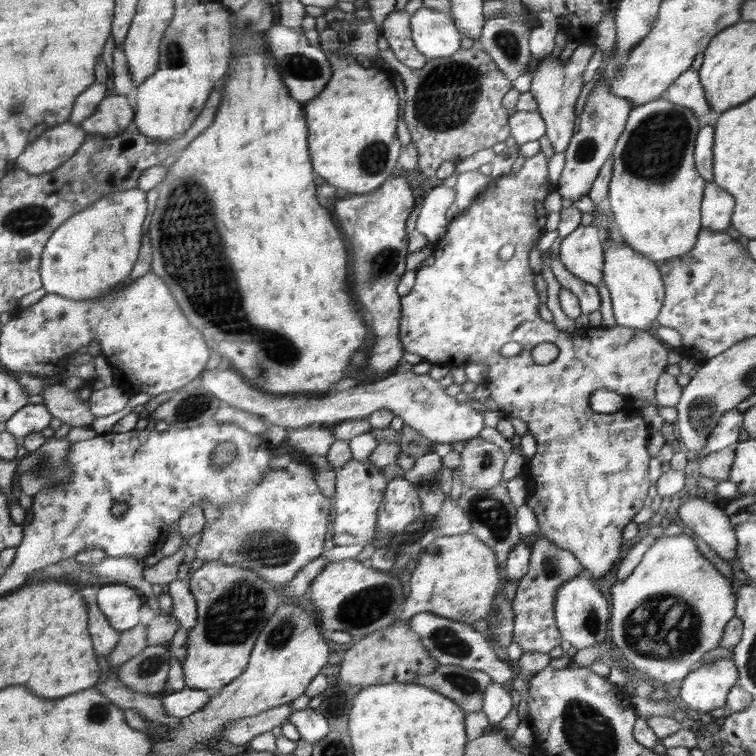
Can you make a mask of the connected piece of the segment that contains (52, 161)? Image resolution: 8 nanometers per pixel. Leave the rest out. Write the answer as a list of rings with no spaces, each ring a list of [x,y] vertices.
[[[72,120],[54,127],[26,149],[16,160],[17,167],[35,175],[56,171],[81,150],[89,135]]]

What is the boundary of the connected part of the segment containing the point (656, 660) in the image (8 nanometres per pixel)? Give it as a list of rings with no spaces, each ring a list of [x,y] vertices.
[[[684,533],[656,539],[634,571],[624,581],[612,585],[612,600],[612,640],[618,651],[628,664],[671,689],[674,682],[684,680],[699,666],[707,652],[720,646],[726,623],[734,617],[734,606],[737,606],[732,584],[698,552],[694,540]]]

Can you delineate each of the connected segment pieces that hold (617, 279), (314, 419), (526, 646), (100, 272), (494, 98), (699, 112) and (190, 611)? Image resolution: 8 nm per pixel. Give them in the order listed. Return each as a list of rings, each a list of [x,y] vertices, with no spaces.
[[[616,226],[612,237],[604,237],[605,262],[604,282],[609,291],[610,303],[618,326],[649,330],[648,326],[657,320],[665,300],[665,283],[660,268],[642,253],[630,248],[618,238]]]
[[[234,368],[204,370],[199,378],[201,385],[226,405],[258,416],[270,416],[270,420],[267,420],[269,426],[276,424],[285,427],[286,430],[310,425],[340,424],[348,419],[368,419],[375,411],[382,409],[390,409],[394,413],[393,417],[401,418],[404,420],[404,425],[414,428],[434,444],[467,442],[478,437],[478,432],[484,428],[482,414],[472,409],[469,403],[461,403],[455,397],[448,396],[439,381],[432,379],[429,374],[418,375],[412,371],[401,370],[364,386],[347,384],[318,397],[282,395],[282,398],[278,398],[272,394],[258,392],[250,388],[248,382]]]
[[[545,537],[532,542],[528,572],[518,583],[516,595],[511,604],[514,613],[513,641],[522,647],[524,653],[542,652],[549,654],[552,648],[556,648],[563,641],[554,618],[556,591],[564,584],[564,581],[577,578],[584,572],[584,565],[580,563],[574,553],[562,549]]]
[[[141,188],[118,192],[98,200],[64,223],[45,248],[41,268],[48,293],[77,301],[108,296],[136,268],[142,224],[146,218],[146,195]]]
[[[480,42],[474,43],[470,49],[462,49],[453,56],[431,59],[420,69],[398,64],[396,72],[402,77],[405,86],[406,104],[403,117],[411,134],[411,140],[418,148],[418,169],[424,176],[436,175],[442,163],[459,162],[466,156],[472,156],[474,152],[504,143],[512,133],[508,112],[504,107],[504,96],[512,90],[509,77],[497,68],[493,58],[485,53]]]
[[[694,69],[682,74],[660,97],[690,107],[697,117],[704,116],[711,111],[699,79],[699,72]]]
[[[177,578],[168,586],[168,594],[172,597],[173,616],[186,630],[193,629],[197,621],[197,602],[190,592],[189,581]]]

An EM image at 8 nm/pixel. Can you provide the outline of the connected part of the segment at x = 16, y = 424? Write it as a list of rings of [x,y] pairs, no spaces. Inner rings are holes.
[[[28,404],[6,423],[6,431],[16,437],[28,437],[50,428],[54,418],[45,404]]]

